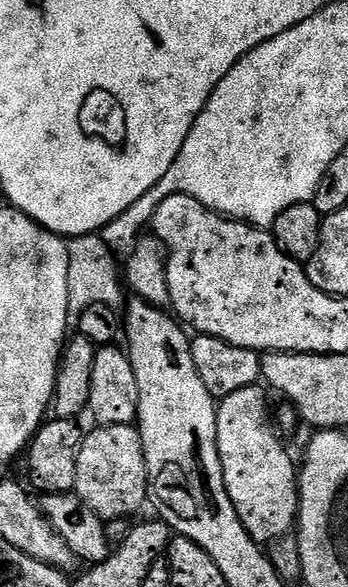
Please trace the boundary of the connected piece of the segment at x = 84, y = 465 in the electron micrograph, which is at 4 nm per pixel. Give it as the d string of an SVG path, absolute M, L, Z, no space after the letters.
M127 424L126 426L103 426L93 427L93 432L89 431L85 435L80 453L78 454L78 478L74 489L76 495L90 506L105 521L118 519L120 517L135 517L135 512L144 504L144 499L149 499L148 471L146 470L146 458L144 457L144 447L140 437L139 427Z

